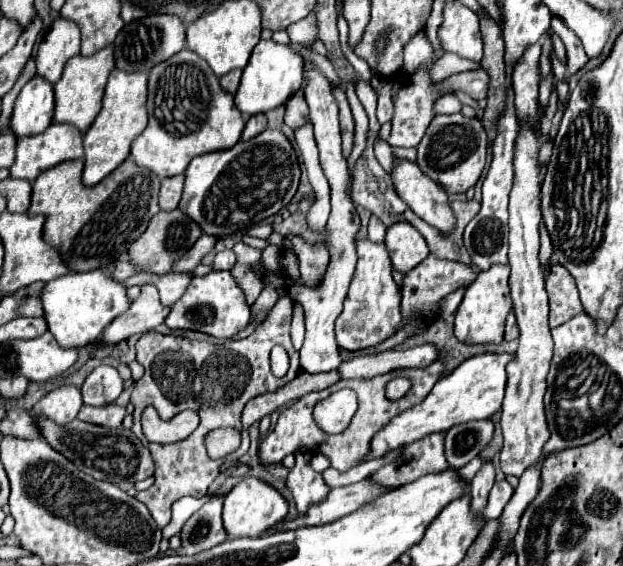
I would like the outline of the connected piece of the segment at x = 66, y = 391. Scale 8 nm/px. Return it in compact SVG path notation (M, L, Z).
M59 386L55 390L51 390L49 394L45 394L31 410L31 414L53 420L59 426L69 424L71 420L75 420L79 408L83 406L81 402L81 392L75 386Z

